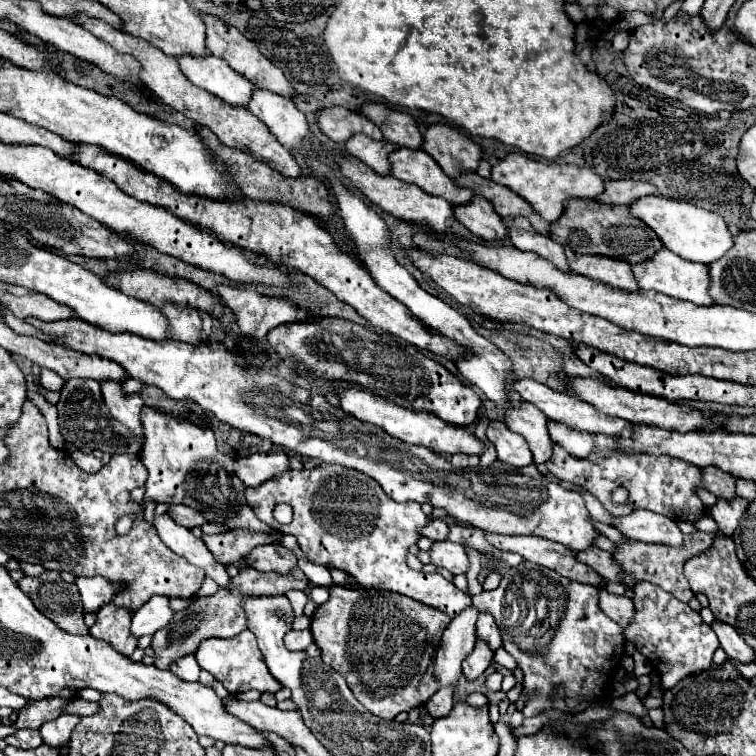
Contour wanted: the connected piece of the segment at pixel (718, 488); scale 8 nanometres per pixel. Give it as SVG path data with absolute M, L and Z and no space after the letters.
M714 467L702 469L702 483L716 497L724 497L724 499L736 497L736 493L734 493L734 477L730 477L728 473L722 473L720 469L714 469Z

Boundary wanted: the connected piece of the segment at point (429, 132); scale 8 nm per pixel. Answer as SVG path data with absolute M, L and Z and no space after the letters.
M436 123L426 129L422 149L450 177L458 177L460 169L476 171L478 161L482 159L480 147L462 131L446 123Z

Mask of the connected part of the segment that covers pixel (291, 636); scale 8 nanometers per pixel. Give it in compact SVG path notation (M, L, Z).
M310 629L290 631L290 633L286 633L286 637L284 637L284 645L286 645L290 651L304 651L310 643L312 643L312 633Z

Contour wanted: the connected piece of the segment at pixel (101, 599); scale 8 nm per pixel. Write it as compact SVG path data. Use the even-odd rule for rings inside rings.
M76 577L76 585L80 589L86 613L96 613L102 605L112 601L118 589L124 589L124 585L114 585L104 577Z

